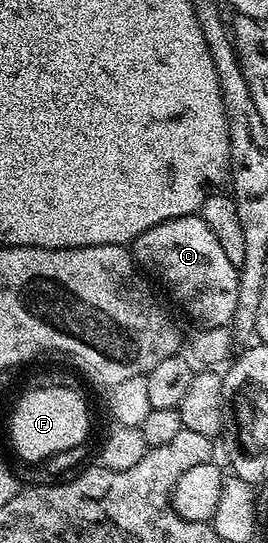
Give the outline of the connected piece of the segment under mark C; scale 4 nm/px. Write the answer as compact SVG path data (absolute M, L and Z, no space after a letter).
M183 215L160 222L134 239L130 250L137 264L154 273L199 326L222 327L231 322L237 301L238 269L199 215Z

